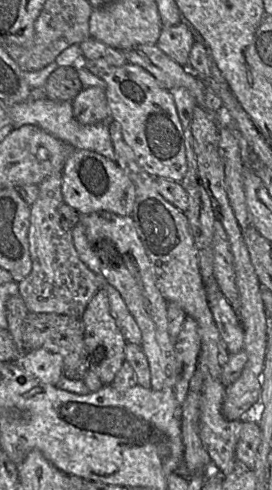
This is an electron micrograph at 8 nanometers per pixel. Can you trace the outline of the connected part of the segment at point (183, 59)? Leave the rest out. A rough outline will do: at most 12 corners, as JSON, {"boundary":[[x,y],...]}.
{"boundary":[[181,21],[163,26],[156,46],[182,67],[188,67],[195,42]]}

